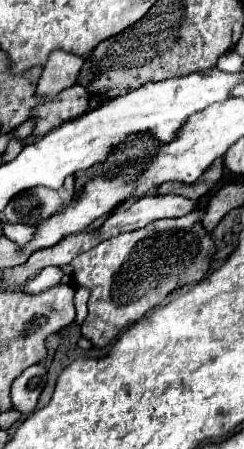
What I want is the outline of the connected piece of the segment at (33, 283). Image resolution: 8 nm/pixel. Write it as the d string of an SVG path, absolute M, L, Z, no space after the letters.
M49 266L49 268L43 268L35 278L31 278L25 286L23 286L23 292L25 294L39 294L39 292L45 292L47 288L51 288L53 284L57 284L57 280L61 280L61 270L55 268L55 266Z

